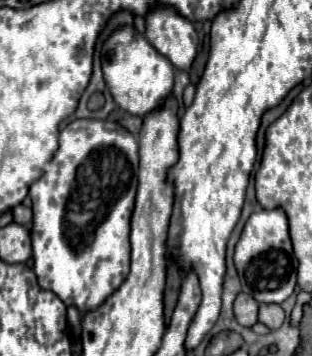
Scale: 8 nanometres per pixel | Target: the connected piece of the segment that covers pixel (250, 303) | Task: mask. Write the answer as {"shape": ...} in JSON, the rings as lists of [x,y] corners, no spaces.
{"shape":[[[239,293],[235,299],[235,319],[239,325],[243,327],[253,327],[257,323],[257,315],[259,315],[259,303],[247,295],[247,293]]]}

